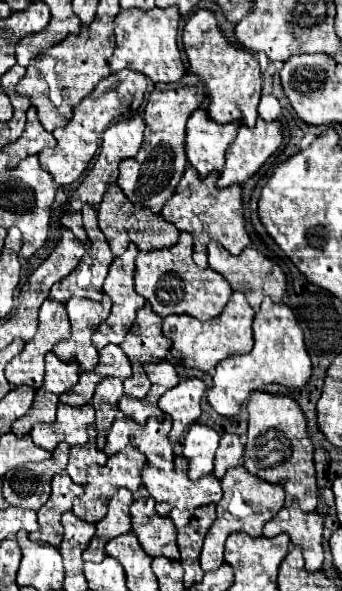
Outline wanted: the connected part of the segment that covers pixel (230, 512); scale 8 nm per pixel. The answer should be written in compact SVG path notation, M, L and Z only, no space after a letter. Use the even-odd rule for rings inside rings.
M236 466L226 472L226 476L222 478L222 490L224 490L224 496L216 504L218 518L206 534L202 556L200 556L200 564L202 564L204 572L210 572L210 570L216 570L222 566L224 542L230 534L246 532L252 538L262 536L262 526L270 518L274 518L278 514L278 510L284 506L284 490L280 490L278 486L272 486L268 482L260 482L260 478L252 478L252 474L248 474L248 470L244 470L244 466Z

